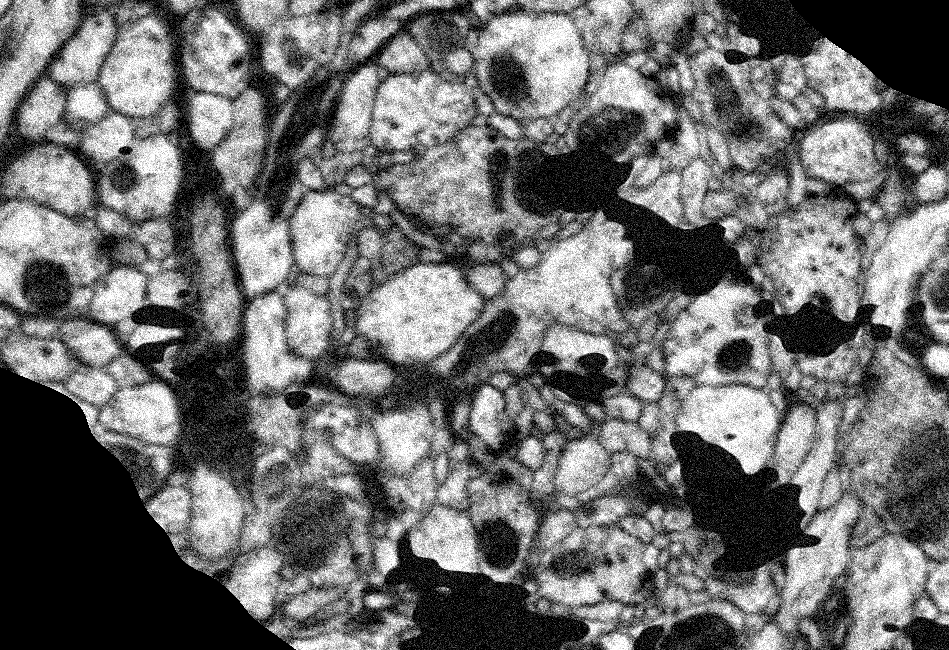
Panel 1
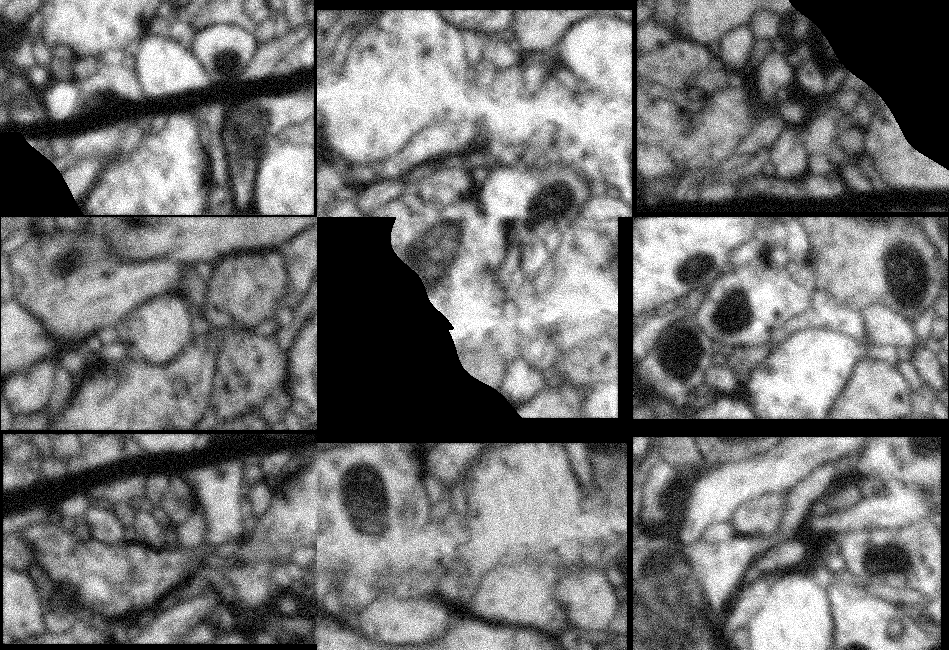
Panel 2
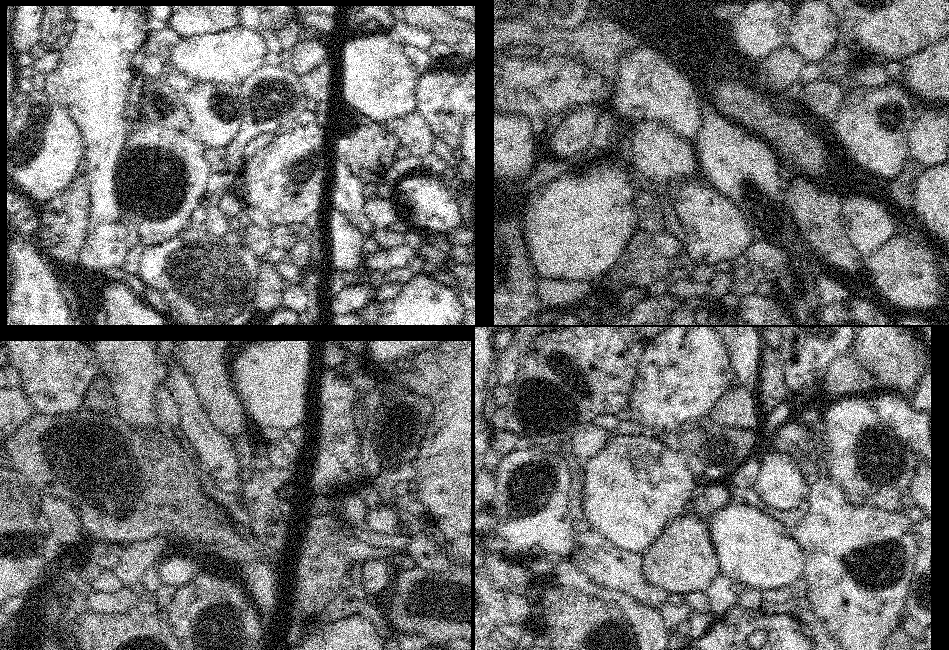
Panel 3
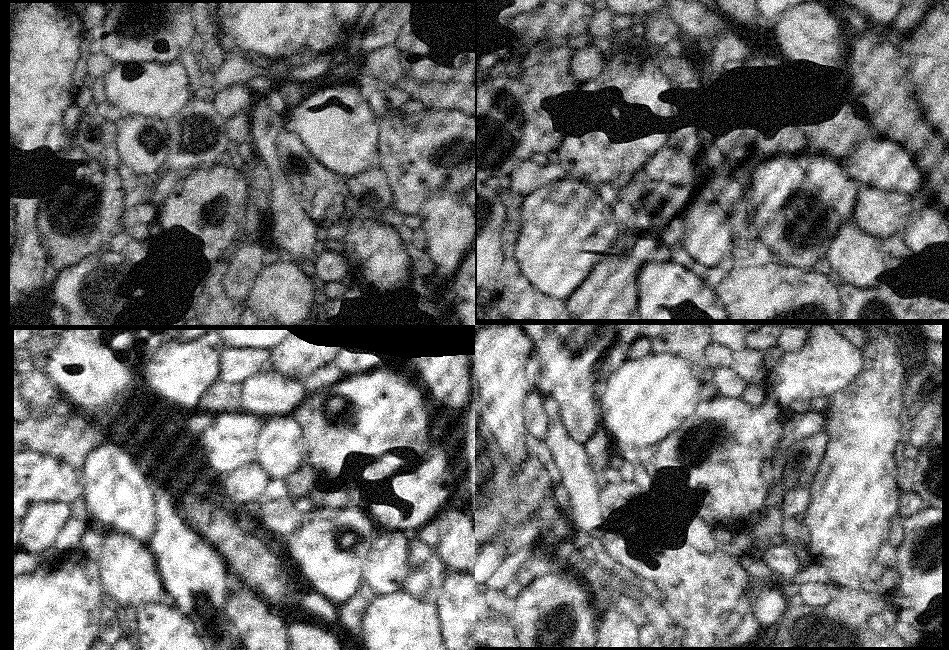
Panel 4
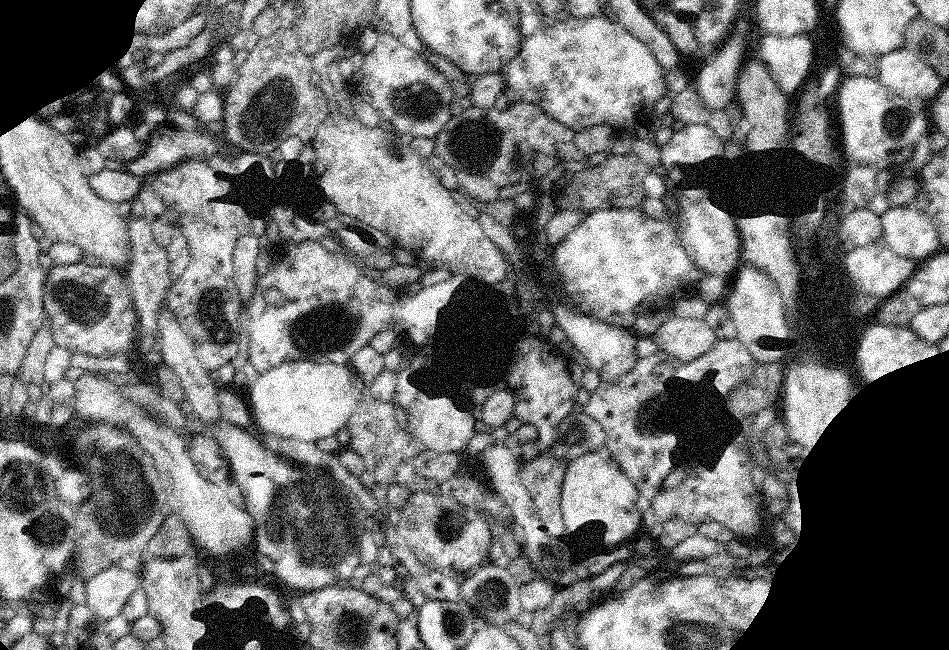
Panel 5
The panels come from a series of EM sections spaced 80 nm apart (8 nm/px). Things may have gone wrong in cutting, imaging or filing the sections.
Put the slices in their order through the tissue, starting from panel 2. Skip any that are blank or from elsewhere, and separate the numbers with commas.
2, 5, 4, 3, 1

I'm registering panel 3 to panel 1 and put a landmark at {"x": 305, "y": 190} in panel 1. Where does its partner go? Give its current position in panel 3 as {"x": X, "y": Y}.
{"x": 748, "y": 237}

